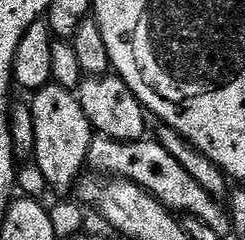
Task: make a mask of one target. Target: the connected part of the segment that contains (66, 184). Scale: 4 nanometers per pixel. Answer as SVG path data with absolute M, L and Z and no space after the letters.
M54 82L34 93L30 101L33 130L37 130L33 161L41 168L48 185L59 192L70 193L87 164L93 129L82 110L78 95Z

